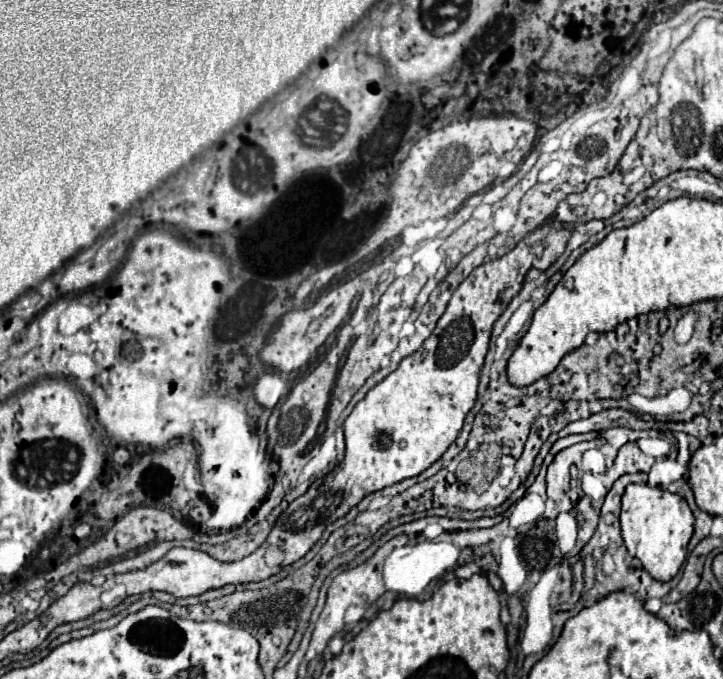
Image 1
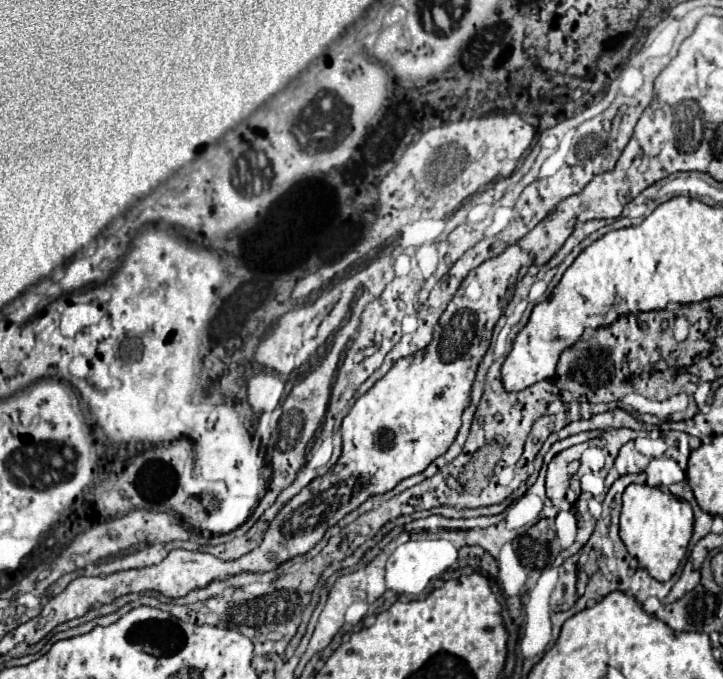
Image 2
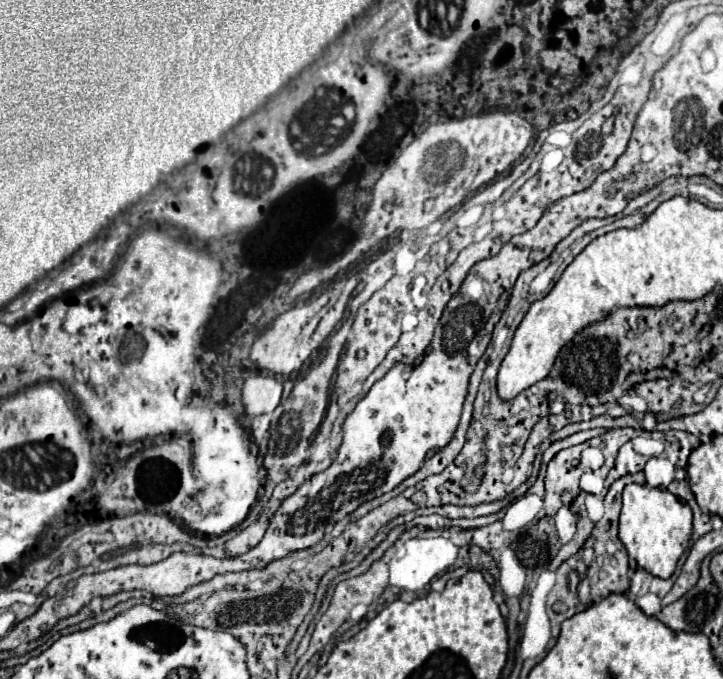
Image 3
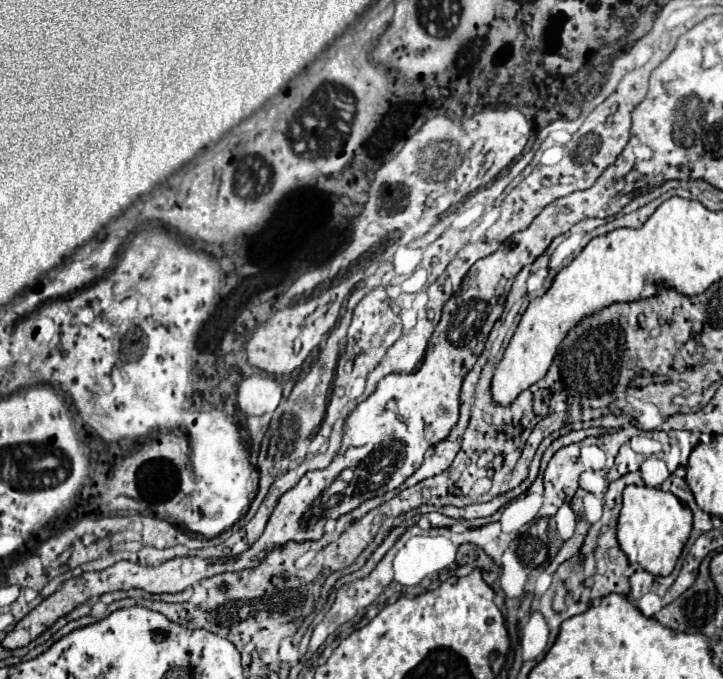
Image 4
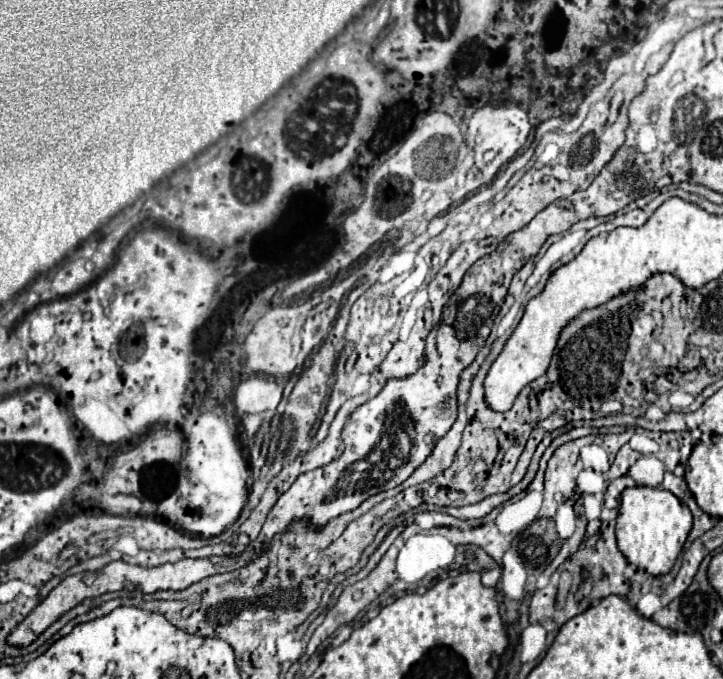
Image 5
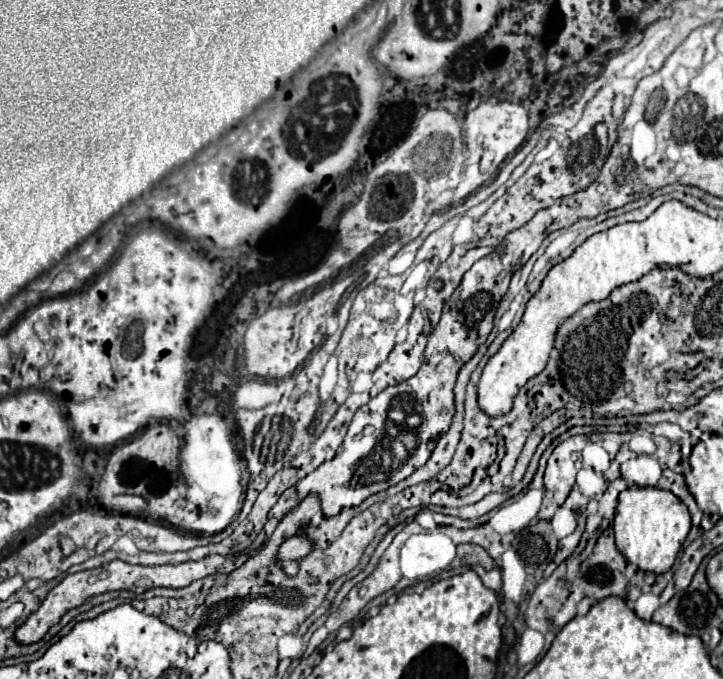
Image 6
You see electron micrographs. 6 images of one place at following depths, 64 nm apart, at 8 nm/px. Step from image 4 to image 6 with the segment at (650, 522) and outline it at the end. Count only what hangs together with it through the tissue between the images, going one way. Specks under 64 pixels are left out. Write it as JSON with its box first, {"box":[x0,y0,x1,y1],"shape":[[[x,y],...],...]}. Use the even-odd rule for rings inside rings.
{"box":[614,488,690,574],"shape":[[[626,488],[618,496],[614,534],[620,554],[640,570],[662,574],[668,572],[690,532],[690,512],[672,492],[660,488]]]}

